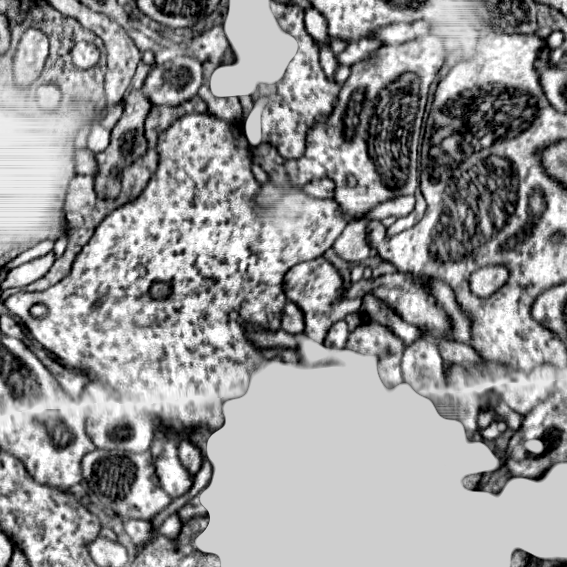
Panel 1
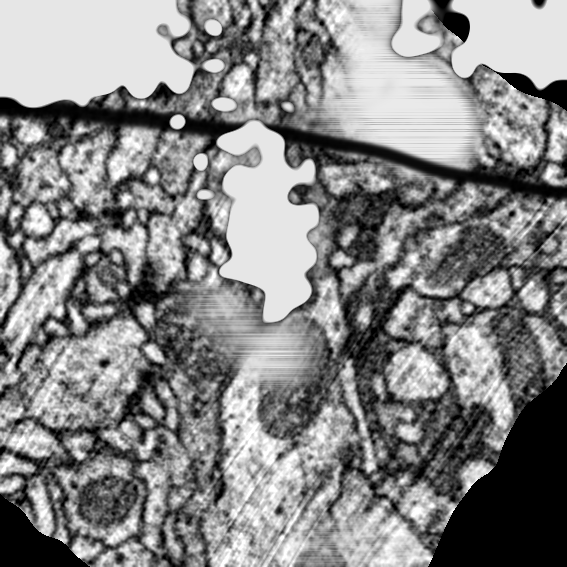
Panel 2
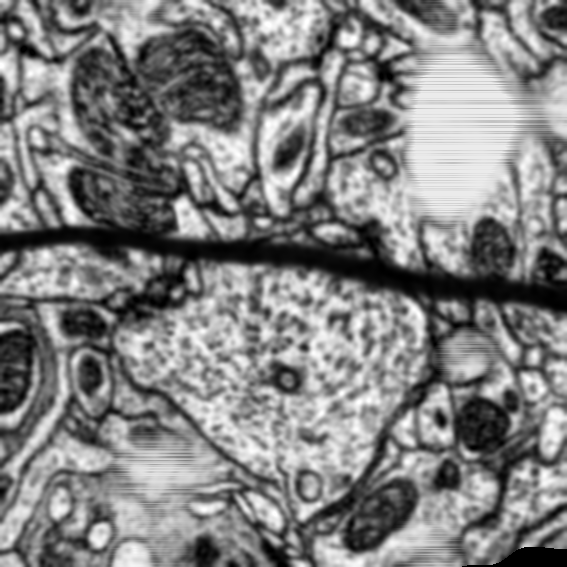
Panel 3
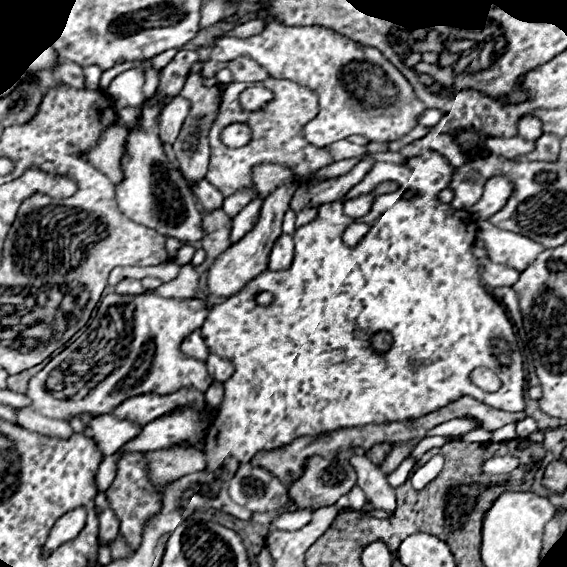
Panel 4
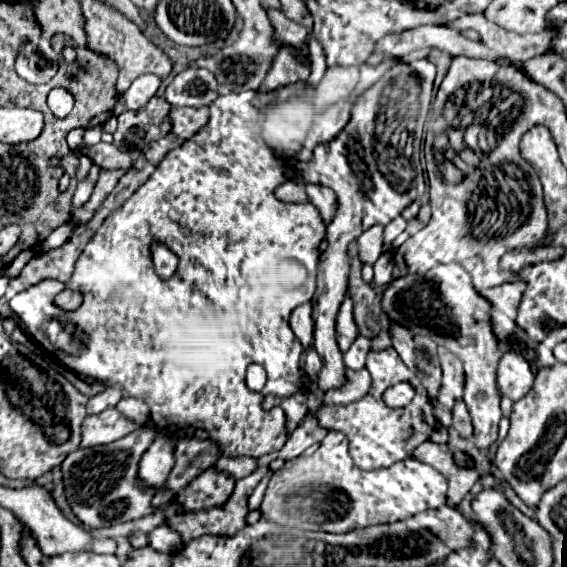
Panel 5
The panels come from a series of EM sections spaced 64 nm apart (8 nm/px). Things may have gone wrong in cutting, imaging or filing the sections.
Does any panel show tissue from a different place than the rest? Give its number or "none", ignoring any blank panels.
2

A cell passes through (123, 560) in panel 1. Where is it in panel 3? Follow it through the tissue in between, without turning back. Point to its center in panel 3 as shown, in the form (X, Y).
(552, 431)

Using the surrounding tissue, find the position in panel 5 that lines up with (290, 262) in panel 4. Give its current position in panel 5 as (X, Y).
(289, 321)

